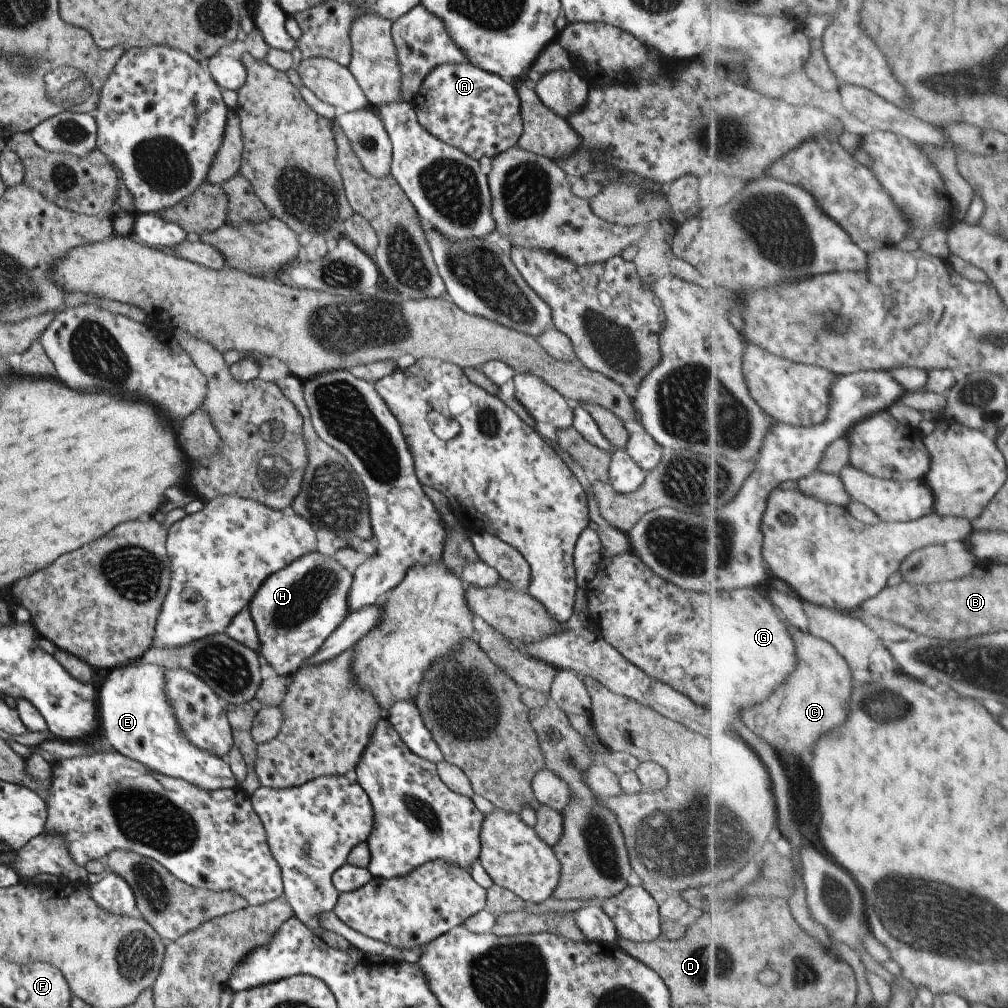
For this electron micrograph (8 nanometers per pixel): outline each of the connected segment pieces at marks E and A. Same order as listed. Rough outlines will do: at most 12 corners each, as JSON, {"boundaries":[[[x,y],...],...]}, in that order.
{"boundaries":[[[112,668],[101,736],[124,757],[214,791],[225,759],[195,748],[164,698],[163,668]],[[469,61],[434,66],[410,105],[476,161],[522,133],[515,86]]]}

